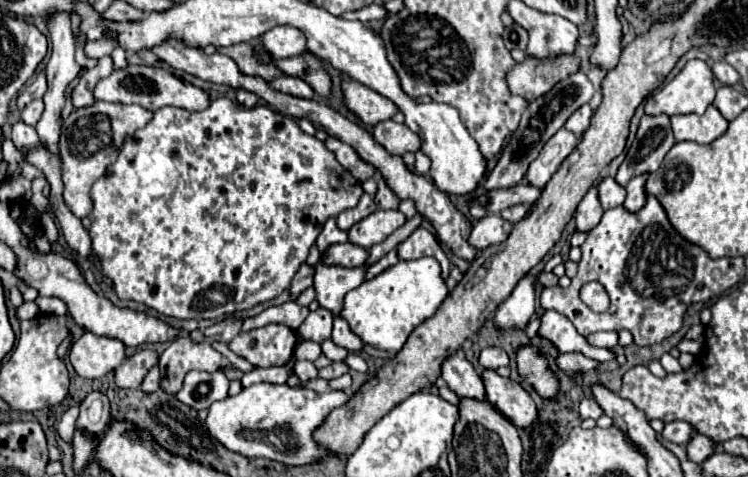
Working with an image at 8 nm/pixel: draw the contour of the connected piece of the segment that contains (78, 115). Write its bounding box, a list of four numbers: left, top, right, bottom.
[59,101,153,219]

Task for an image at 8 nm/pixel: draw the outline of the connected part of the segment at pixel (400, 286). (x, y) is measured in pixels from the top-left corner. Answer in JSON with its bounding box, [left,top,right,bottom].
[341,257,449,353]

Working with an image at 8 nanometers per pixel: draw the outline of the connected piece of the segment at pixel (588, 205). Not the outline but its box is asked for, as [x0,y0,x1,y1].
[575,187,603,233]

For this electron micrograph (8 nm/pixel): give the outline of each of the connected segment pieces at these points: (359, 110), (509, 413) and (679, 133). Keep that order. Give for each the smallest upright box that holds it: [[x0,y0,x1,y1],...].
[[341,79,397,125],[481,369,537,427],[671,105,729,143]]

